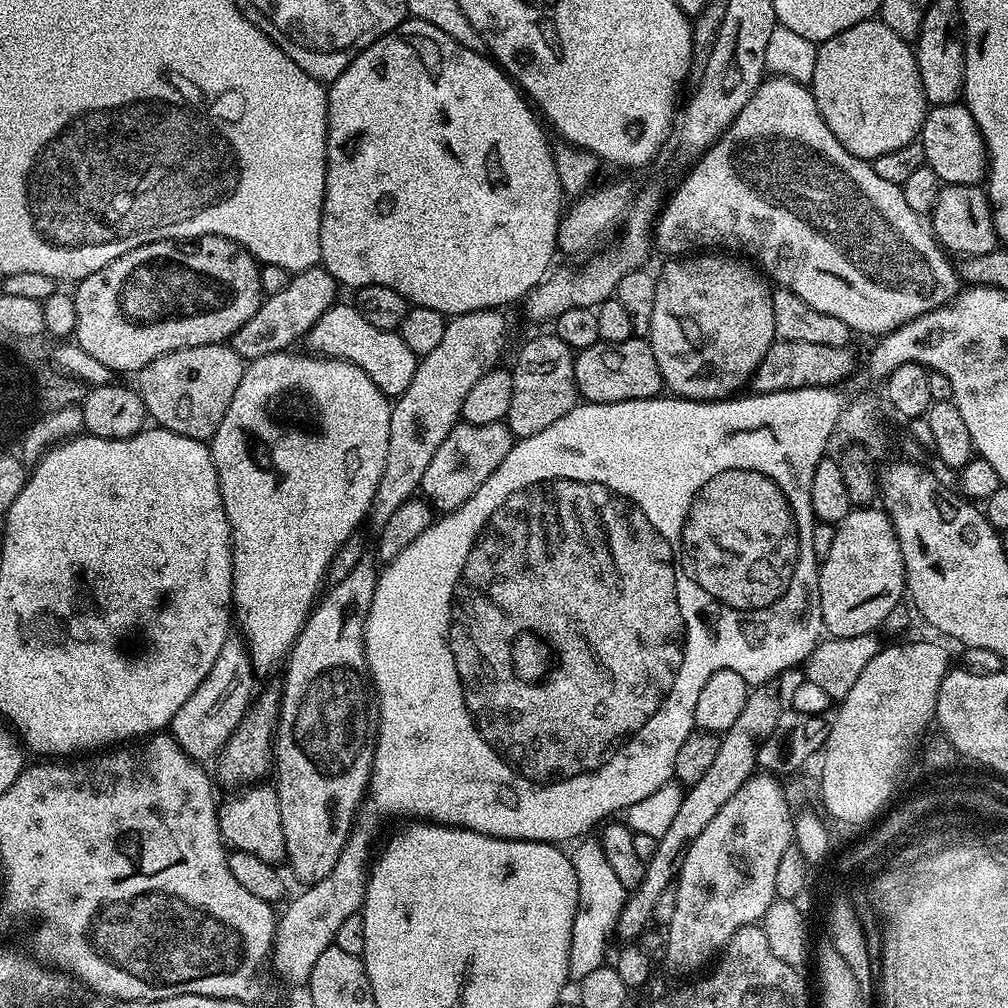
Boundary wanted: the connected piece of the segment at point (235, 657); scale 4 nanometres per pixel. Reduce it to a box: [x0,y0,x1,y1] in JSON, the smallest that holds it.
[171,638,254,762]

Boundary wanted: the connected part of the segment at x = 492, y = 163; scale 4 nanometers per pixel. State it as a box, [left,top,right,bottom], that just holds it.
[320,18,562,318]

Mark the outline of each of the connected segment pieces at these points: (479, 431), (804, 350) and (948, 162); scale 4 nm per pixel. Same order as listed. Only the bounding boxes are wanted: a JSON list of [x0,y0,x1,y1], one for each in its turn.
[[420,422,514,513],[750,340,856,393],[918,103,990,185]]

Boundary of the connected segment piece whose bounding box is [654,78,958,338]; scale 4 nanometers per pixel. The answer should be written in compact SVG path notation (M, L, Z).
M765 79L760 89L750 98L750 102L742 106L736 121L677 184L680 185L677 186L676 193L673 196L671 193L663 205L654 226L654 244L659 251L661 248L662 251L668 252L664 254L688 254L693 250L703 249L700 248L703 244L708 250L736 250L732 248L740 247L742 251L753 256L751 259L773 281L777 280L775 283L779 287L788 288L794 294L798 294L802 302L814 306L814 310L822 314L834 314L834 318L842 318L842 322L846 322L846 326L851 328L853 333L869 332L873 338L879 338L927 312L933 312L944 304L951 304L958 295L957 269L948 262L949 257L945 249L940 247L929 225L914 210L910 210L910 206L906 206L903 187L894 182L885 182L880 175L874 174L869 161L860 160L854 154L850 154L846 146L842 146L842 142L838 142L834 134L830 134L830 126L826 126L811 91L799 80Z

